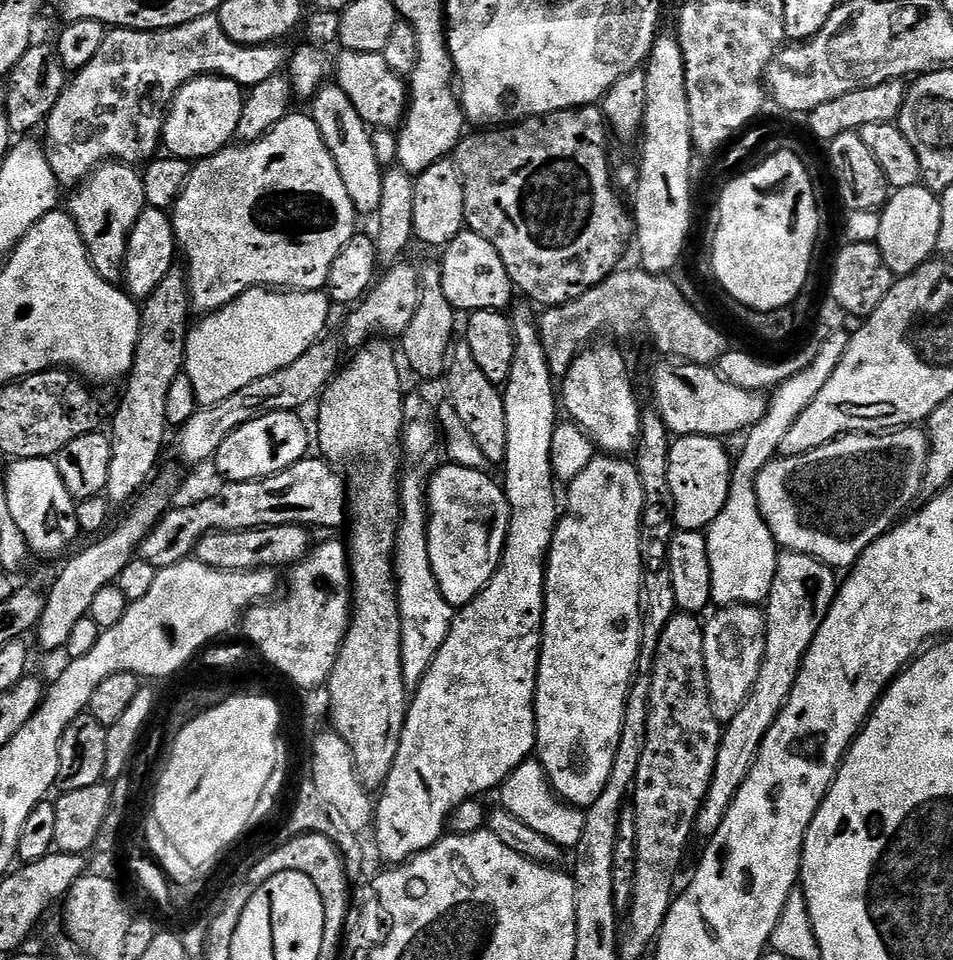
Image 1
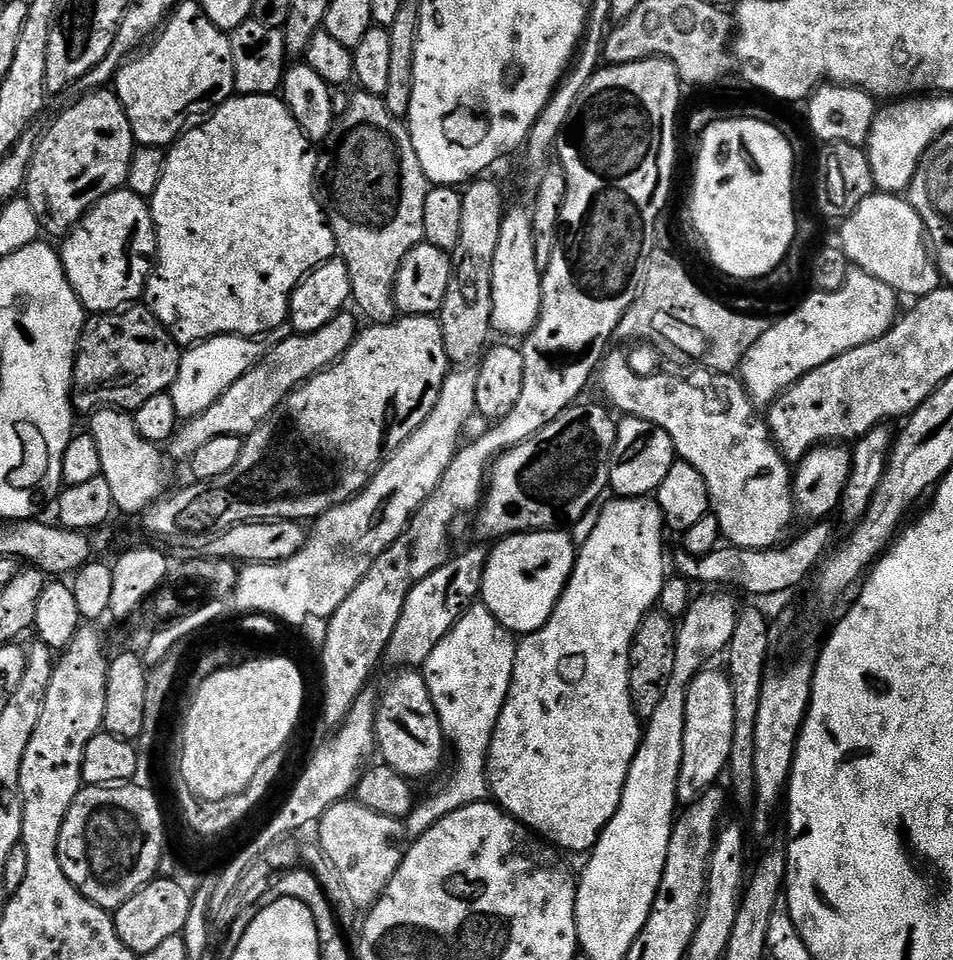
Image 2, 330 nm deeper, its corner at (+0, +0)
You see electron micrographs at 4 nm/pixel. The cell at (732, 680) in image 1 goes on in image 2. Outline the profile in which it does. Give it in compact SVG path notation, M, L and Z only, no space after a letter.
M702 670L688 683L686 694L686 718L684 719L684 733L682 734L682 766L678 774L677 801L681 805L693 804L707 788L713 787L720 775L725 775L730 750L734 742L734 690L730 690L730 682L723 671L708 672Z

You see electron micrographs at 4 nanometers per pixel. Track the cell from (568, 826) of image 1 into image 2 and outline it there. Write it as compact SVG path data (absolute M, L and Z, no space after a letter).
M473 603L472 607L467 608L458 618L458 622L446 634L446 638L442 638L442 642L438 642L438 646L434 646L434 650L430 654L430 658L426 658L422 665L422 675L426 682L426 690L430 690L430 702L434 702L434 710L438 714L438 722L444 731L444 738L447 747L450 749L450 760L452 756L452 769L448 772L448 777L444 780L444 785L437 792L432 792L424 801L417 803L411 810L408 816L405 816L402 821L402 832L409 841L422 838L422 834L426 834L426 830L430 830L430 826L434 826L442 818L449 816L454 810L462 810L471 804L483 804L489 799L490 789L488 787L488 751L490 750L490 742L494 738L494 730L498 718L502 714L502 706L508 697L508 691L512 685L512 675L514 674L514 662L516 661L516 649L518 640L511 632L507 632L498 622L498 618L494 618L494 614L490 614L490 610L484 603Z

